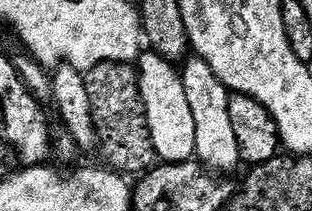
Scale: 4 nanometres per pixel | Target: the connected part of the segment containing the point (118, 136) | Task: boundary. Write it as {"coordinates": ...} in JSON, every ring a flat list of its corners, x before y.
{"coordinates":[[103,62,87,73,85,81,93,120,97,124,99,148,110,160,106,161,122,174,148,172,158,157,153,149,151,130,148,129,143,98,140,96,138,69,132,63]]}

